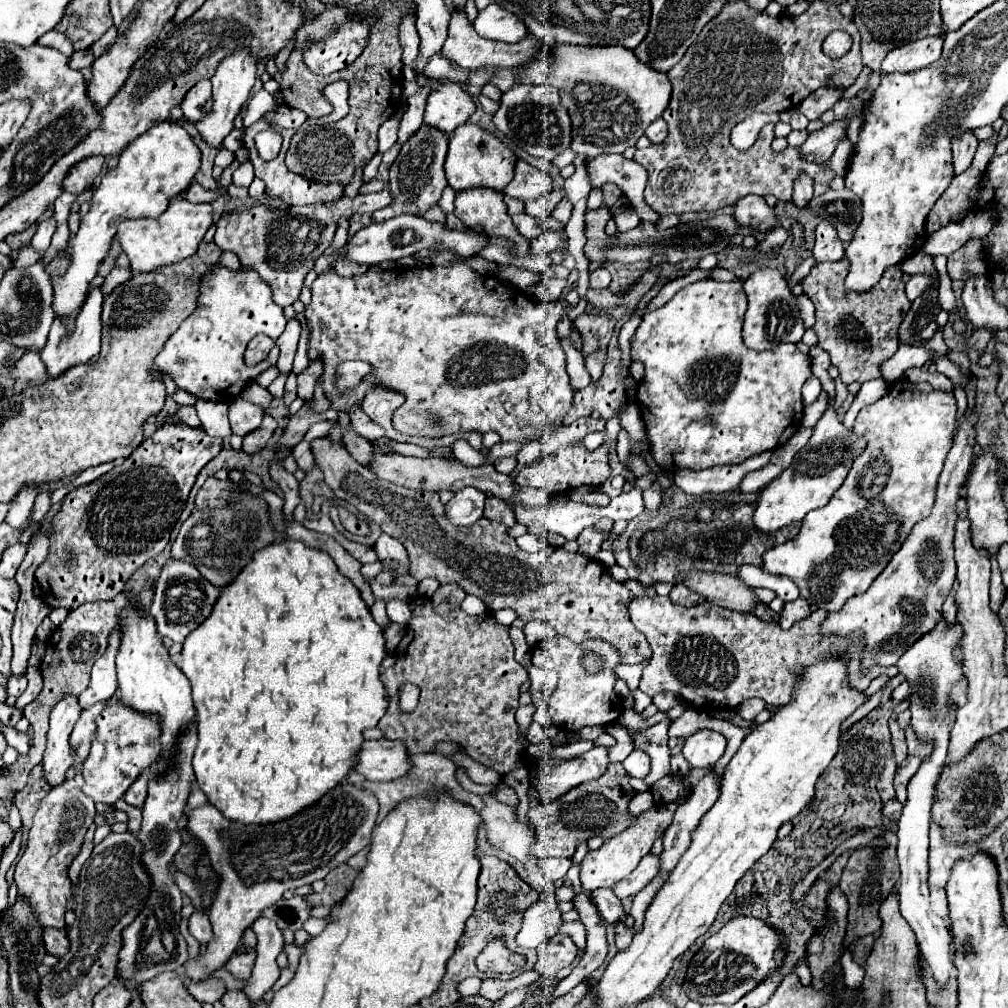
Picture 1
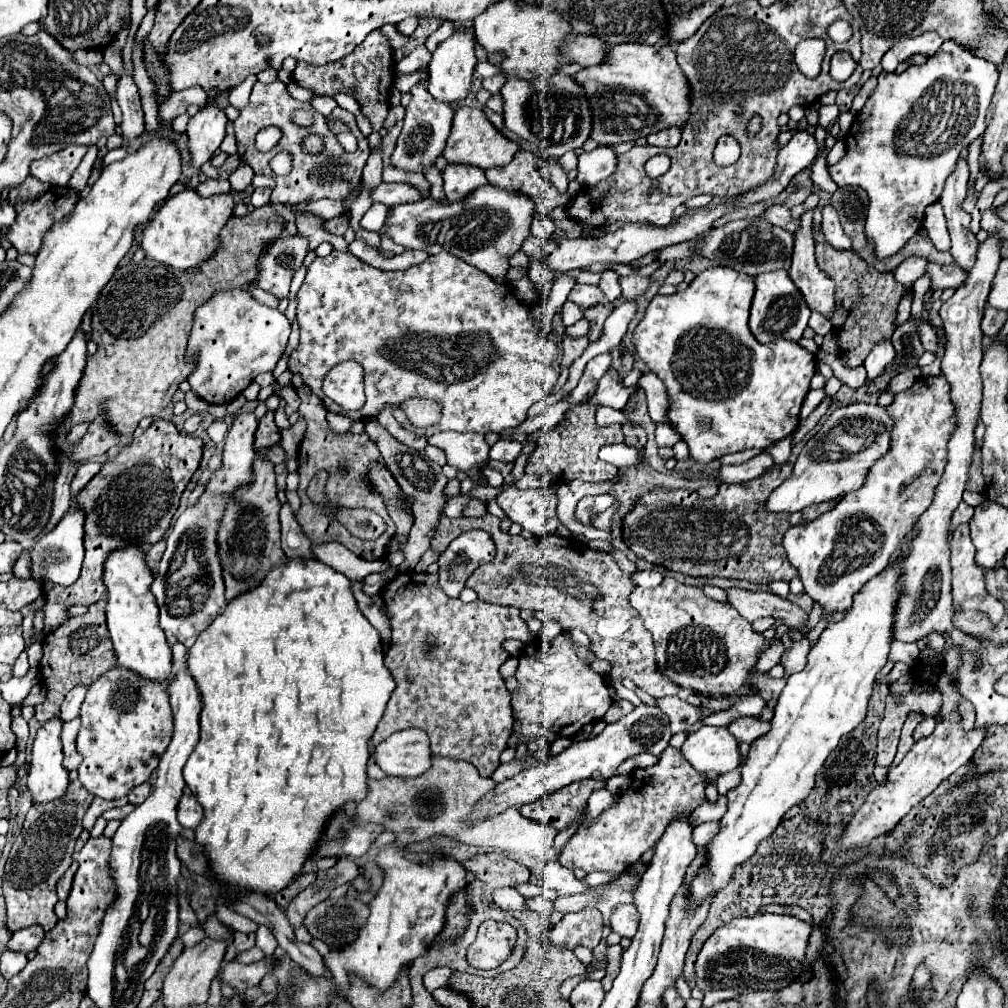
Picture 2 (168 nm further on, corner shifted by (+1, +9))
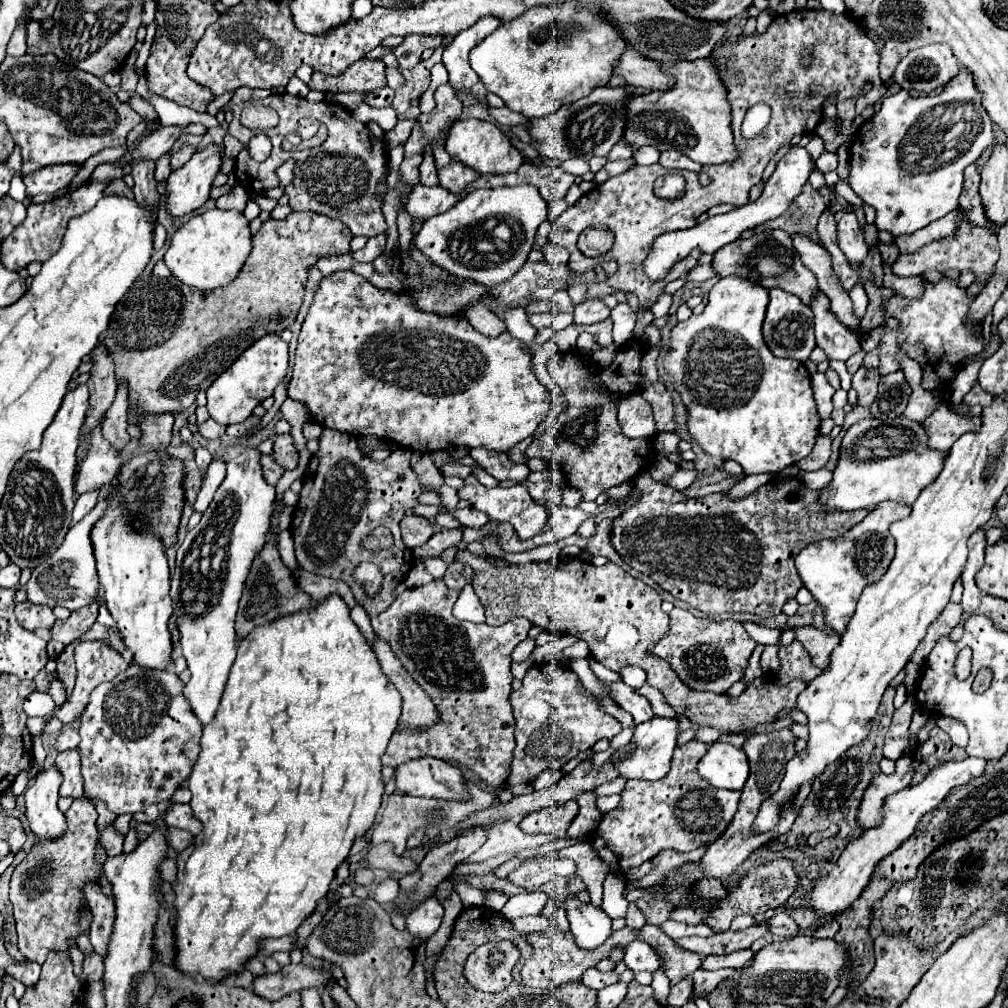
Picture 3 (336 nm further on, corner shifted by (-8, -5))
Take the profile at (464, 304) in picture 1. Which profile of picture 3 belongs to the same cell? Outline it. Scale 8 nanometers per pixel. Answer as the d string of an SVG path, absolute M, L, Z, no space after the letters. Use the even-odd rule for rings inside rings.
M349 270L343 272L335 272L331 276L325 276L323 282L319 284L319 290L315 294L315 300L309 306L309 314L303 322L301 334L299 334L299 342L297 342L297 350L295 350L295 364L293 364L293 376L289 382L289 398L303 402L309 412L311 418L327 428L339 430L339 432L347 432L351 436L363 436L363 438L371 438L377 436L383 442L395 442L411 452L437 452L437 450L453 450L459 446L467 446L467 448L487 448L487 450L495 450L495 452L505 452L509 448L513 448L517 442L521 442L523 438L531 436L537 426L541 422L545 422L549 406L551 406L551 394L547 392L547 388L537 382L533 370L531 370L531 354L521 350L521 342L517 338L513 338L509 332L497 336L497 338L487 338L483 334L479 334L467 318L451 318L451 320L441 320L441 316L431 316L427 312L419 312L407 294L393 294L389 290L379 290L373 284L369 284L363 276L357 276Z

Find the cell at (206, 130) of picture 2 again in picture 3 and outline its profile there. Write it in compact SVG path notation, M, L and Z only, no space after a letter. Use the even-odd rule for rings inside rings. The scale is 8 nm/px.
M209 144L205 150L195 152L183 168L171 172L165 184L165 208L171 218L191 214L209 200L211 182L219 172L221 158L223 152Z

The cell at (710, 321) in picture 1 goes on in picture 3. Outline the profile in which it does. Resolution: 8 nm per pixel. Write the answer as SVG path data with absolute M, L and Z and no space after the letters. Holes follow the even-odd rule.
M725 276L719 278L719 282L711 288L709 292L709 302L703 310L703 314L699 316L691 316L687 322L679 322L673 332L671 332L671 350L665 358L665 368L669 370L673 384L677 388L677 392L681 394L687 412L689 412L689 432L693 436L693 440L709 454L709 456L719 456L723 460L735 460L741 464L741 468L745 470L745 474L777 474L787 466L797 464L801 458L809 456L815 440L819 436L819 414L817 414L817 406L815 406L815 398L813 398L813 390L811 390L811 376L805 370L803 364L799 364L797 360L785 360L785 358L777 358L771 354L771 350L767 348L763 334L761 334L761 324L765 318L765 308L769 304L769 290L763 288L761 284L755 284L747 278L739 278L739 276Z

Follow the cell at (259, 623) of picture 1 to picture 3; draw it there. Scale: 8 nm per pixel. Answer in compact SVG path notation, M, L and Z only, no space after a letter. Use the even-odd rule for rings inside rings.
M329 596L323 604L317 604L313 612L297 612L295 616L283 616L283 620L275 620L275 624L265 624L263 628L255 628L247 640L239 642L237 658L231 666L227 688L223 692L221 704L215 712L215 718L203 728L201 736L201 754L195 762L193 774L187 782L193 798L189 802L193 816L203 824L201 832L193 838L195 842L177 854L177 880L173 882L175 892L175 968L185 976L201 976L211 978L215 982L223 982L229 976L235 976L245 964L257 956L261 942L267 938L281 938L295 934L301 922L317 910L319 900L323 900L331 888L337 866L349 856L349 850L357 838L361 838L371 824L375 822L375 814L381 806L381 796L385 792L381 778L381 756L391 740L391 734L397 728L397 720L401 716L401 696L391 686L383 670L379 668L379 660L375 652L369 648L367 640L355 626L349 616L347 604L339 596Z

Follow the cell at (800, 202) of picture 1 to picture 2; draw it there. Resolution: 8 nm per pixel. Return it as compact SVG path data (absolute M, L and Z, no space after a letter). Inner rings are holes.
M806 210L800 216L800 226L794 232L794 254L788 274L808 306L830 318L830 310L834 308L834 282L818 268L814 258L812 214L812 210Z

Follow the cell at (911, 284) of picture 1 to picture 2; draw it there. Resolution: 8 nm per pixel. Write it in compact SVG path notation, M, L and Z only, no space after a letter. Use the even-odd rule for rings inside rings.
M928 264L926 266L926 276L932 282L934 290L940 288L958 288L966 280L966 272L958 270L958 266L942 266L942 264Z

